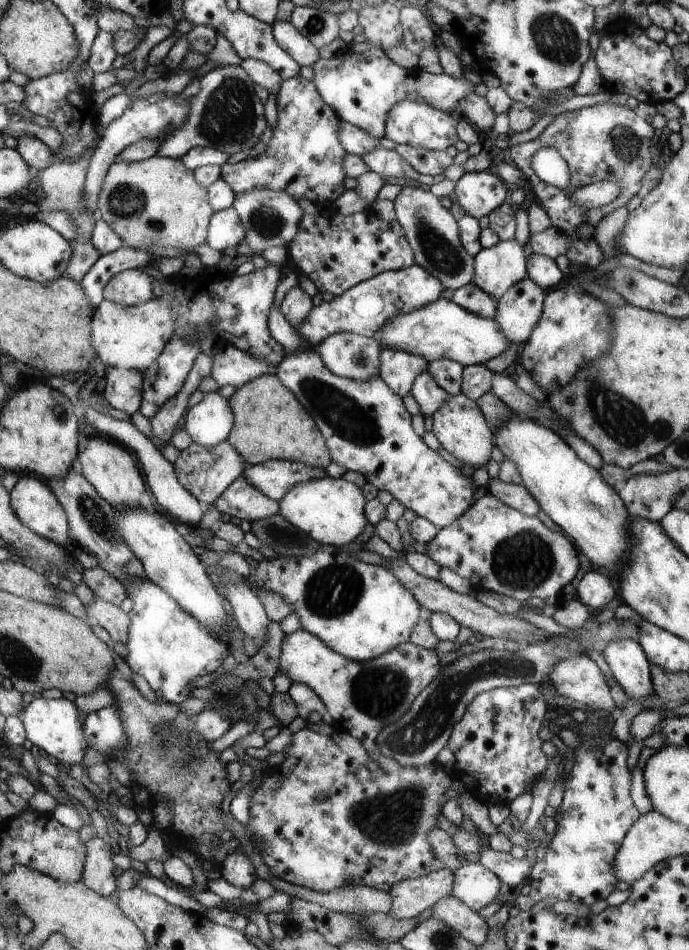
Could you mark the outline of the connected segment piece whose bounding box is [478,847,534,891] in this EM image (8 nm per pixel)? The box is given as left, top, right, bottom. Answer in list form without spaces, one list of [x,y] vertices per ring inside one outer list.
[[[486,847],[479,855],[478,863],[497,873],[501,881],[507,884],[508,891],[514,891],[522,882],[528,882],[533,856],[526,856],[521,860],[512,858],[510,853],[503,853]]]

